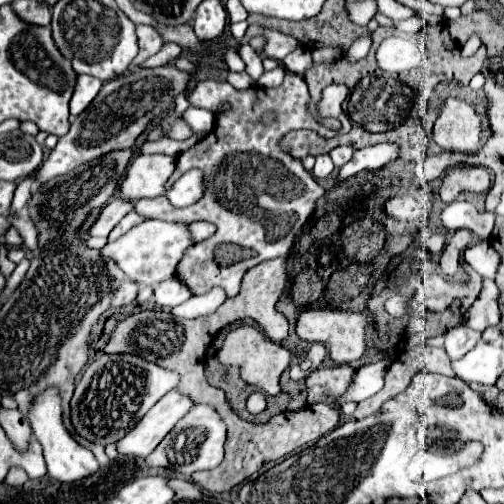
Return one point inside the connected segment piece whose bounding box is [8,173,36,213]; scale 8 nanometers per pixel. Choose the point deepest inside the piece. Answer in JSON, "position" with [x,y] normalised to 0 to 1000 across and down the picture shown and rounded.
{"position":[44,383]}

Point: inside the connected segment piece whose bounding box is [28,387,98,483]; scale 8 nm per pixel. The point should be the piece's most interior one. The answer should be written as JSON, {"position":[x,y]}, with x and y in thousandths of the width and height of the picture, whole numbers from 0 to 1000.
{"position":[133,913]}

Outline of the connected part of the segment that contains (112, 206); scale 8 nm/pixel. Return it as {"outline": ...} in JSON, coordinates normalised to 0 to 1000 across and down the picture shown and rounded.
{"outline":[[[222,391],[210,411],[202,415],[194,438],[183,446],[179,466],[187,470],[214,470],[214,462],[226,454],[226,446],[234,446],[234,438],[258,423],[266,415],[266,403],[246,395],[246,391]]]}

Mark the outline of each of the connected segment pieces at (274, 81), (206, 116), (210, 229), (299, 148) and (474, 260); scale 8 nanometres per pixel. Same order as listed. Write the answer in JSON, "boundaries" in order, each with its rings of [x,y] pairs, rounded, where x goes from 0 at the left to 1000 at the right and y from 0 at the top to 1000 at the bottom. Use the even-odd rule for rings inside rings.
{"boundaries":[[[[552,129],[552,133],[540,137],[540,141],[524,141],[524,149],[508,161],[508,169],[512,169],[512,173],[548,173],[548,169],[560,165],[563,149],[567,149],[567,137],[563,137],[560,129]]],[[[373,212],[369,224],[361,228],[361,236],[373,240],[373,248],[381,252],[385,264],[417,264],[429,244],[429,232],[421,228],[421,220],[389,216],[389,212]]],[[[393,438],[393,442],[377,442],[377,462],[381,470],[389,474],[389,482],[413,474],[425,466],[429,450],[421,442],[409,442],[409,438]]],[[[575,260],[560,284],[563,284],[567,300],[591,315],[603,315],[611,308],[627,312],[627,308],[651,304],[659,296],[659,276],[643,276],[623,260]]],[[[960,478],[960,482],[948,482],[948,486],[929,490],[921,498],[921,518],[933,522],[940,530],[940,538],[952,542],[956,550],[980,554],[984,534],[988,534],[988,522],[992,522],[992,510],[976,494],[976,486],[968,478]]]]}

